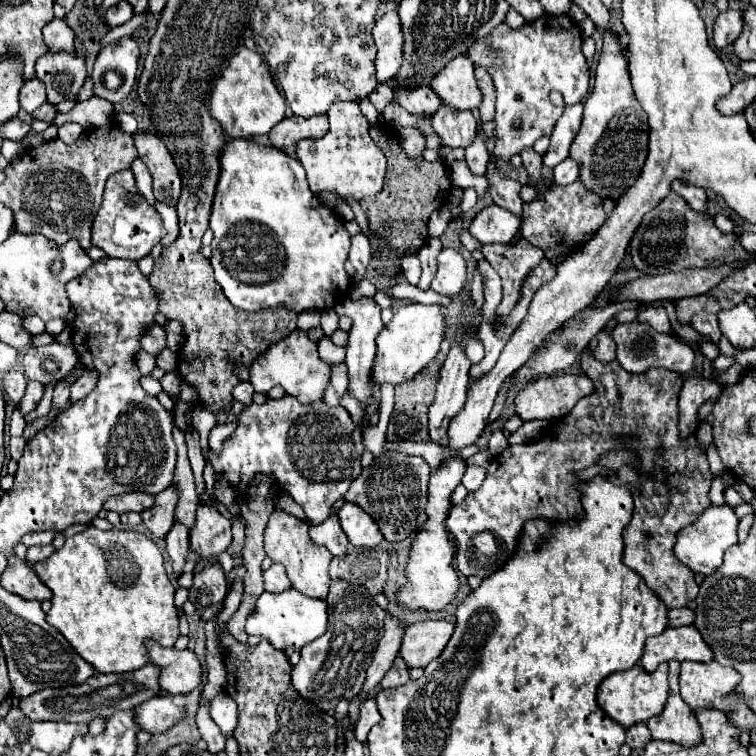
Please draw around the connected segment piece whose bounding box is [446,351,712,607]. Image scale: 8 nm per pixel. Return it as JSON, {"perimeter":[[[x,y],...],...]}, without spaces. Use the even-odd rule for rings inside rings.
{"perimeter":[[[588,351],[582,355],[582,371],[592,379],[594,393],[578,401],[572,413],[560,419],[560,425],[554,425],[554,429],[546,433],[546,439],[520,445],[520,457],[516,453],[506,453],[492,459],[482,487],[468,493],[460,505],[450,509],[446,527],[458,541],[456,567],[466,577],[486,577],[500,569],[512,555],[526,519],[578,519],[582,515],[582,505],[574,473],[594,465],[604,451],[612,449],[616,443],[614,435],[630,435],[630,447],[634,447],[642,457],[642,493],[632,489],[636,511],[624,531],[624,563],[638,571],[646,579],[648,587],[654,589],[668,607],[686,607],[696,599],[698,585],[694,573],[676,561],[674,543],[676,533],[710,507],[708,489],[712,473],[704,451],[696,445],[696,439],[690,437],[688,441],[680,441],[678,437],[678,393],[682,389],[682,377],[674,371],[654,367],[644,373],[630,373],[624,371],[618,361],[600,363],[590,357]],[[484,531],[494,535],[498,549],[490,555],[490,561],[472,561],[474,537]]]}

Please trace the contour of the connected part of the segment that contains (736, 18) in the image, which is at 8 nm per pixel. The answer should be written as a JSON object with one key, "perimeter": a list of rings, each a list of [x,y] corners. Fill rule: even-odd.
{"perimeter":[[[728,9],[726,13],[720,13],[714,25],[714,45],[718,49],[724,49],[726,45],[732,45],[736,37],[740,35],[740,29],[744,25],[742,21],[742,9]]]}

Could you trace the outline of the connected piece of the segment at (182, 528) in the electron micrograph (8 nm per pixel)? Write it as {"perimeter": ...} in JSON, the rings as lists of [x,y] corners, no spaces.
{"perimeter":[[[174,523],[172,529],[166,535],[166,551],[172,557],[172,567],[174,567],[174,575],[180,577],[182,573],[182,565],[188,553],[188,527],[182,523]]]}

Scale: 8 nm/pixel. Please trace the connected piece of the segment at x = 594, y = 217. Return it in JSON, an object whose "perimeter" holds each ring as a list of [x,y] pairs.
{"perimeter":[[[524,149],[520,153],[522,165],[526,167],[528,175],[536,179],[536,187],[540,189],[542,197],[536,199],[534,203],[524,203],[524,225],[522,225],[522,235],[536,247],[544,249],[546,259],[552,263],[560,263],[566,253],[570,253],[576,245],[580,245],[590,233],[602,227],[606,221],[606,213],[602,209],[600,215],[600,197],[596,193],[590,193],[584,189],[580,181],[572,183],[570,187],[560,187],[554,183],[540,183],[540,169],[542,169],[542,157],[534,149]]]}

